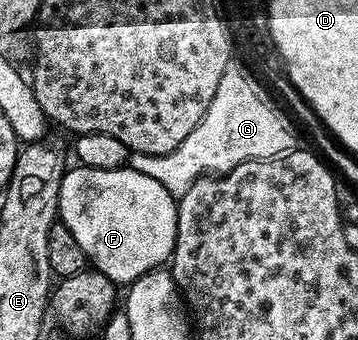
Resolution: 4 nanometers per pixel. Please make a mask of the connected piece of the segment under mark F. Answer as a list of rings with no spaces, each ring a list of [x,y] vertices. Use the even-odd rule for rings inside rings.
[[[75,165],[63,174],[58,191],[58,220],[68,227],[85,251],[88,262],[116,285],[130,285],[143,274],[162,268],[171,258],[176,245],[178,202],[157,179],[126,165],[119,169]]]

